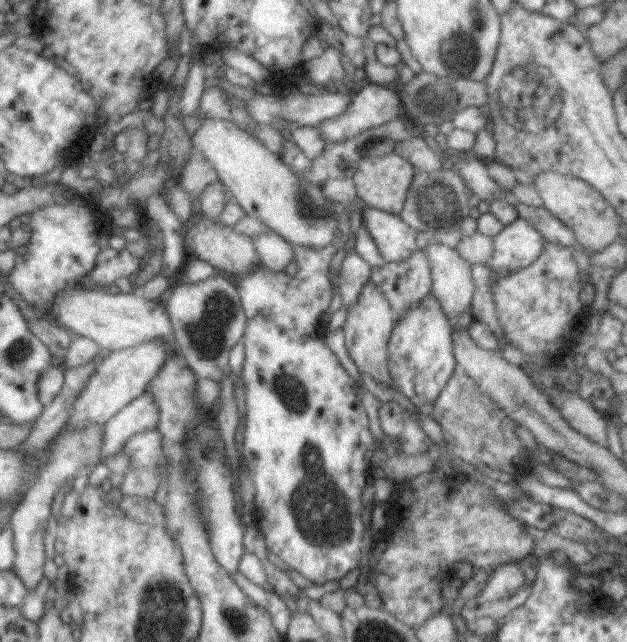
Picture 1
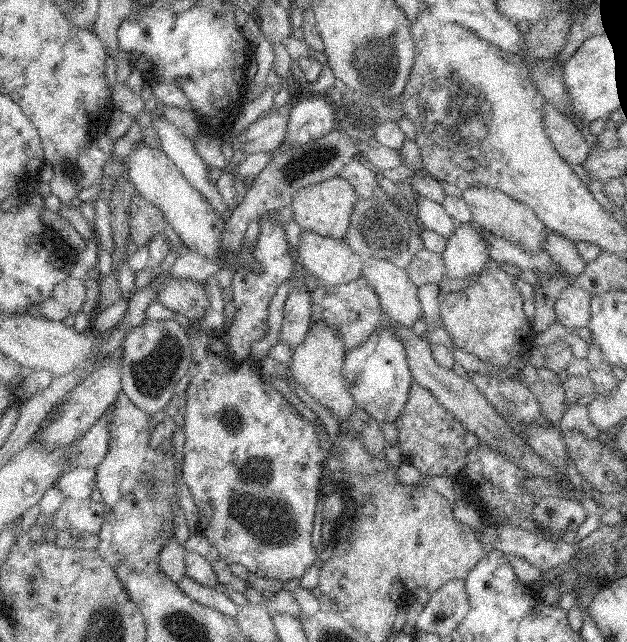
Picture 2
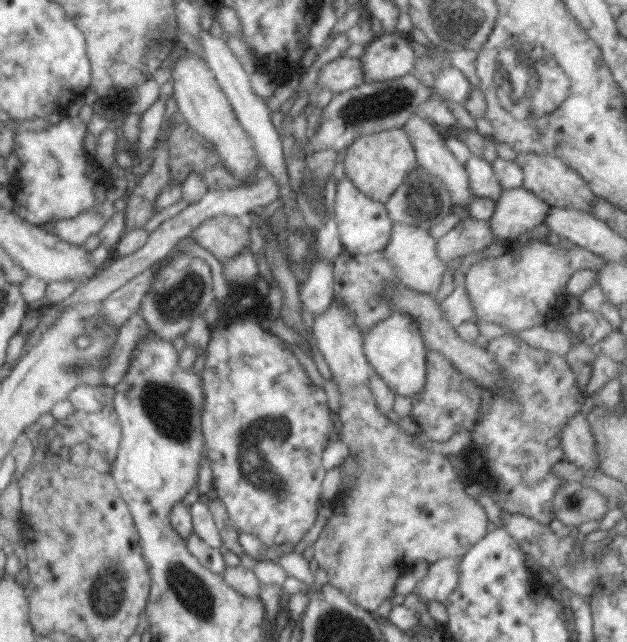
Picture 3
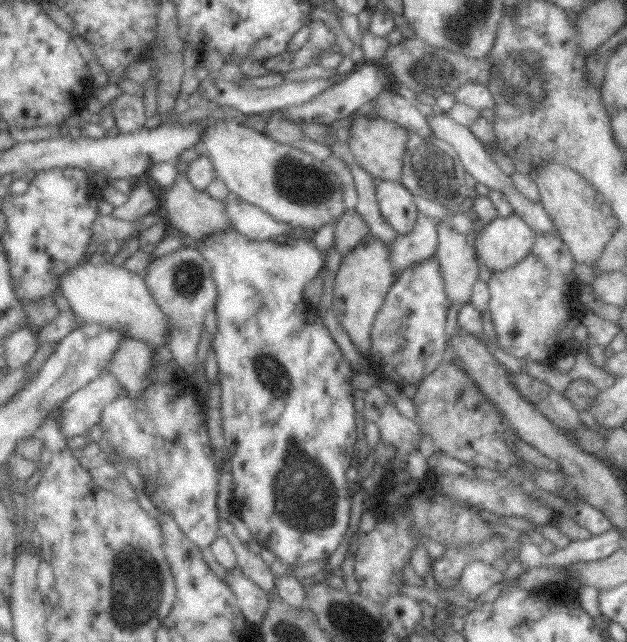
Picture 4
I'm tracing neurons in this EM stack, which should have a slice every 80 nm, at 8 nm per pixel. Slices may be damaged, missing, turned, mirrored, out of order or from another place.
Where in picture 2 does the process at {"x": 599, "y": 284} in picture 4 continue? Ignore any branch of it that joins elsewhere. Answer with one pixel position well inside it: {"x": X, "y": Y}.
{"x": 573, "y": 309}

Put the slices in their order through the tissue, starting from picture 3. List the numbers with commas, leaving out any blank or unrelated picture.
3, 2, 1, 4

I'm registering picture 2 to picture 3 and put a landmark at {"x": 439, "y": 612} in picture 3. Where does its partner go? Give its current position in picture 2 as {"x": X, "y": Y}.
{"x": 445, "y": 640}

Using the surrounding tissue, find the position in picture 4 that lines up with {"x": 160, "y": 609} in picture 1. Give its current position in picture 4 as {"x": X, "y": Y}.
{"x": 134, "y": 587}

